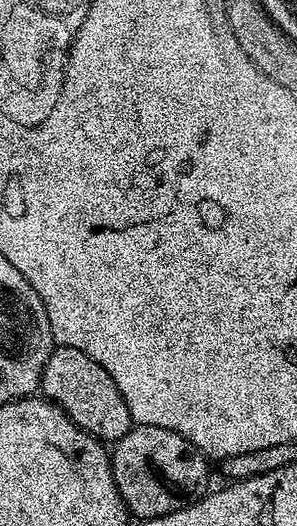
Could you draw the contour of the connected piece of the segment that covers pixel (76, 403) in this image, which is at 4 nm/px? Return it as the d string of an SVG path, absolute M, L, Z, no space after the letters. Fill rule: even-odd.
M56 346L43 369L41 383L42 397L59 406L85 433L92 434L104 444L114 444L122 440L132 428L131 413L113 384L113 376L97 364L85 352L68 346Z

